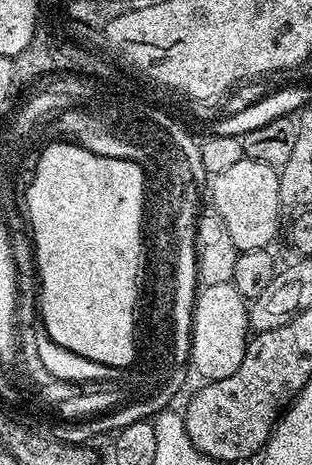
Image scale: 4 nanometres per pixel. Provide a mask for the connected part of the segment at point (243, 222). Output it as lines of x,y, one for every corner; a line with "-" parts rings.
249,159
239,160
234,166
229,166
229,170
221,170
221,174
213,177
209,184
209,194
211,190
211,200
213,210
221,214
225,222
225,227
229,230
229,235
233,237
233,246
237,246
240,252
257,250
258,248
270,249
271,243
275,240
275,235
280,235
279,212
279,173
276,169
265,166
265,162
253,162

